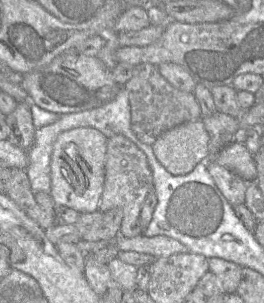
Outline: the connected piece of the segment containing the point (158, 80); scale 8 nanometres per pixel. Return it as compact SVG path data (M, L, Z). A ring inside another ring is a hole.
M142 63L135 66L132 77L125 83L124 88L131 108L131 129L145 144L152 145L162 133L177 125L202 118L194 94L173 87L154 64Z

